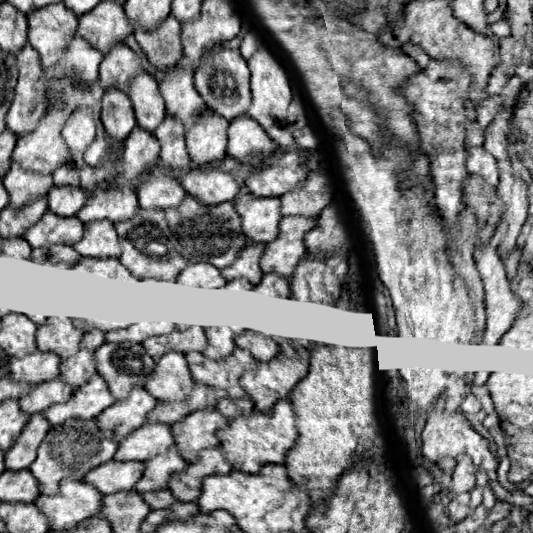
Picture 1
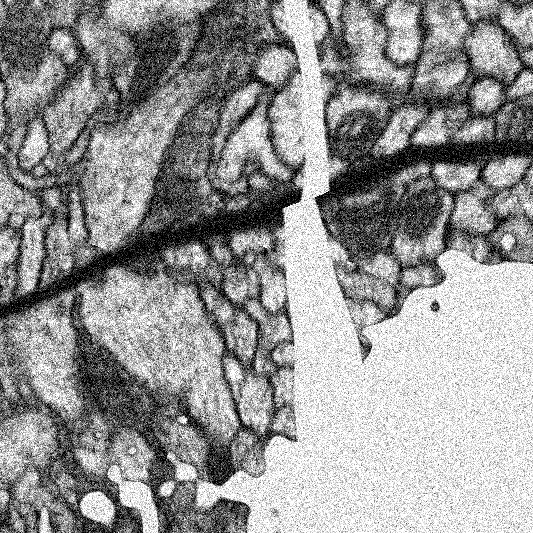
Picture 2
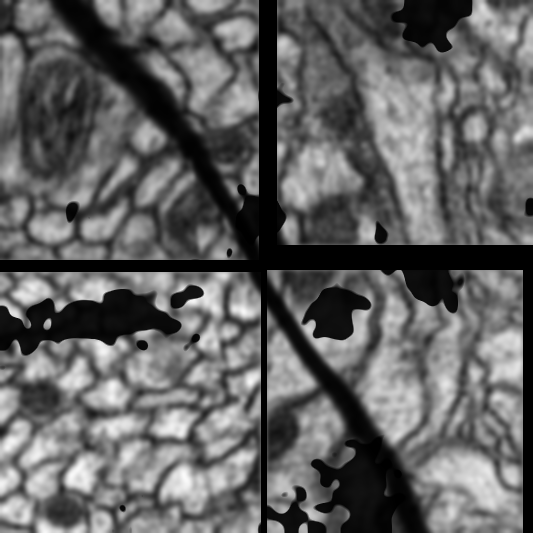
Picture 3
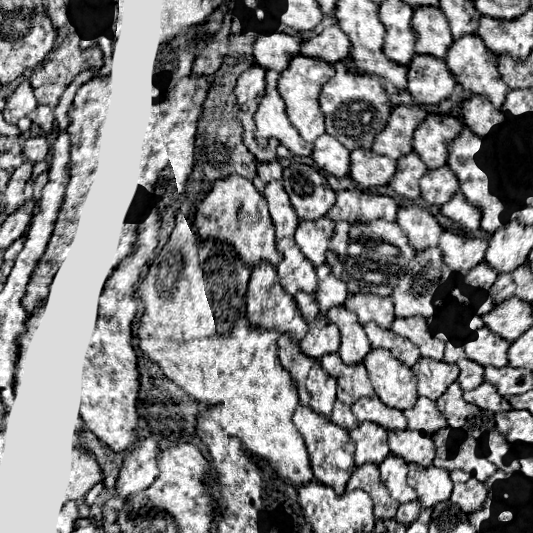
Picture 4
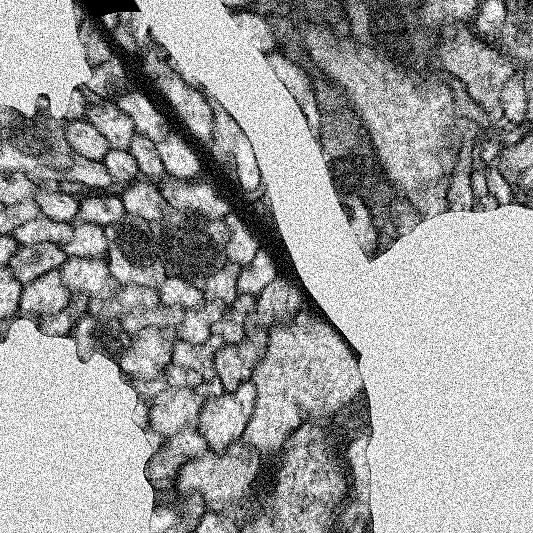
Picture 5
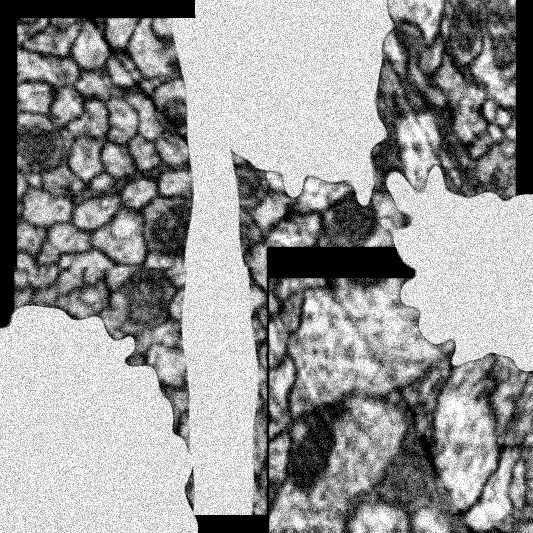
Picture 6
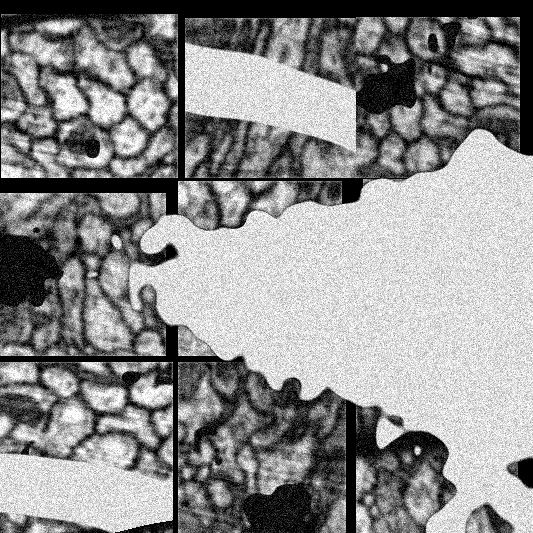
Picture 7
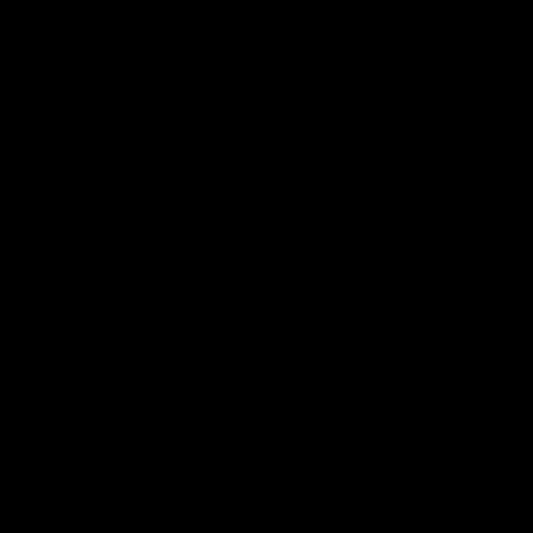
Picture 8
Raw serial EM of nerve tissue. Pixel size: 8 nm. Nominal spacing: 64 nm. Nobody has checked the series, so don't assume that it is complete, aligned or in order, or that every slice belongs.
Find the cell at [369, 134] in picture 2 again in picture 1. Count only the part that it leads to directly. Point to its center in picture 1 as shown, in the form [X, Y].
[226, 81]

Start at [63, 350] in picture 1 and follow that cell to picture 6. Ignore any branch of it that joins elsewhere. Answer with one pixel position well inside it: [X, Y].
[41, 269]

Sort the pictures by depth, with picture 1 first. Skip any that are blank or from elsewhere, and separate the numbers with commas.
1, 5, 2, 4, 3, 7, 6

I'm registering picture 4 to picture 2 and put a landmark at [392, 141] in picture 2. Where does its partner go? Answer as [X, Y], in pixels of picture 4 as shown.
[393, 142]

